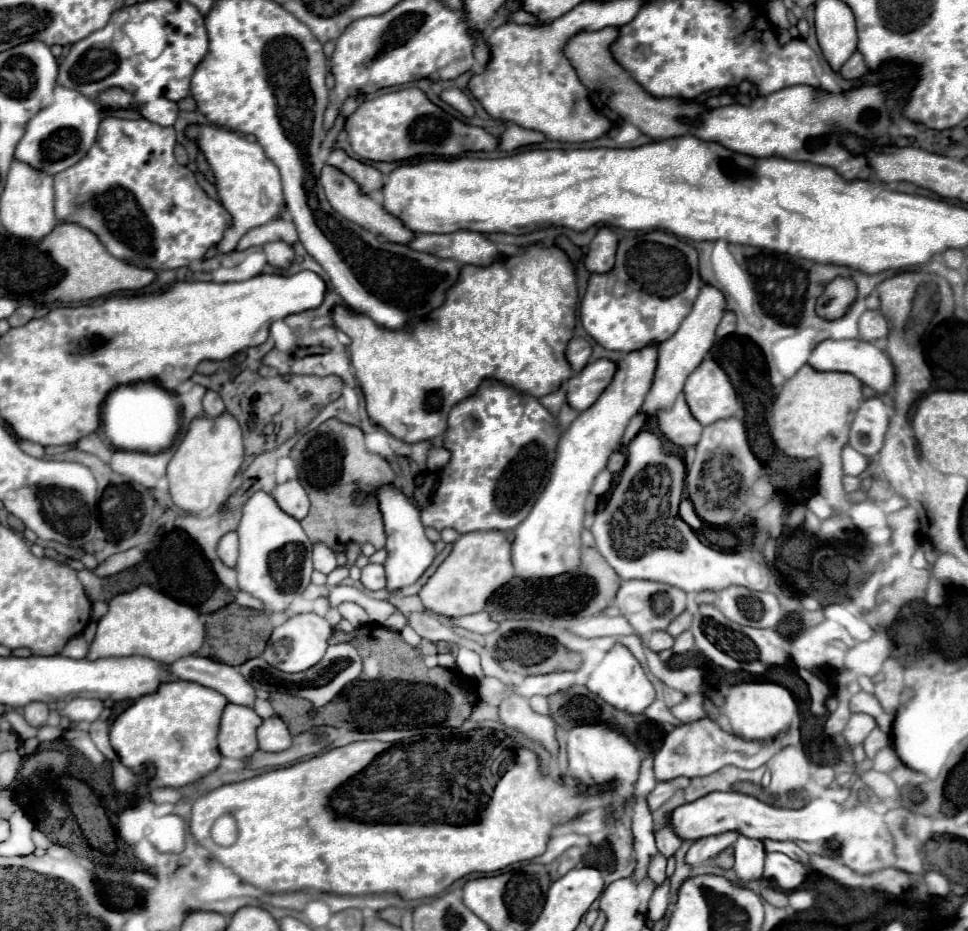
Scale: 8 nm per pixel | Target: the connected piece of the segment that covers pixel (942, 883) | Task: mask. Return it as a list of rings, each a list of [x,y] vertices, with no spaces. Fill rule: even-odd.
[[[927,872],[925,874],[925,882],[929,884],[931,896],[945,896],[949,892],[949,882],[945,876],[937,874],[937,872]]]

